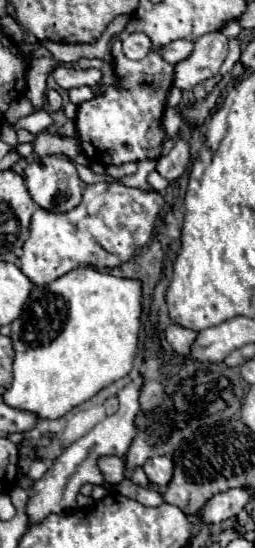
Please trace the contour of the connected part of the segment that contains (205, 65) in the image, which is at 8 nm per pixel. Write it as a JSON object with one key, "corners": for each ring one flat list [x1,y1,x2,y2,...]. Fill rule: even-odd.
{"corners":[[222,32,204,34,194,42,194,52,174,66,174,86,192,90,196,84,218,74,228,54,228,38]]}

